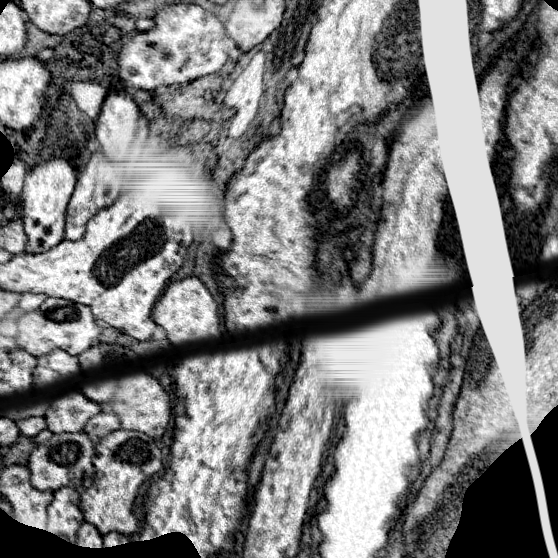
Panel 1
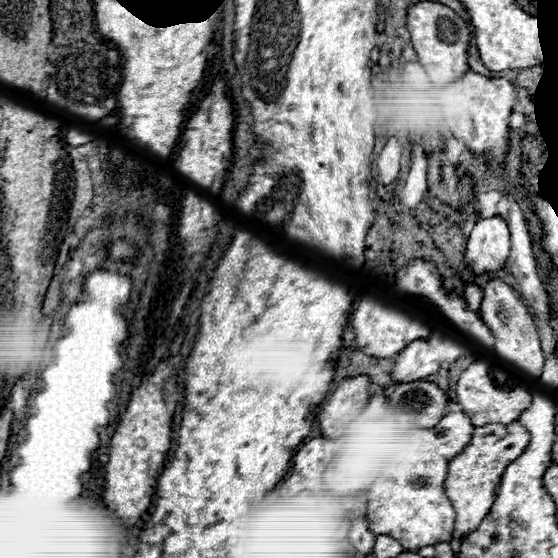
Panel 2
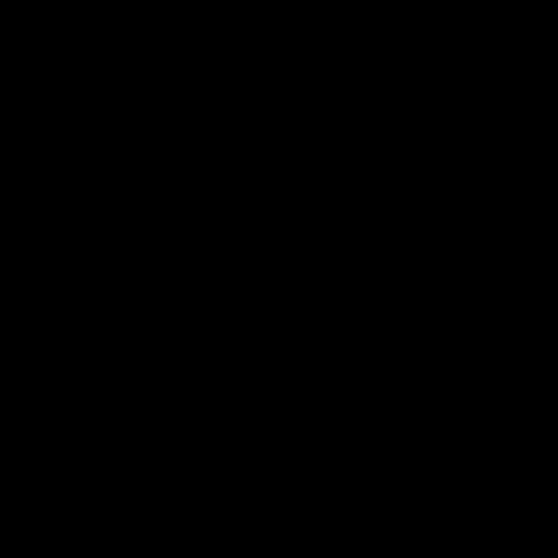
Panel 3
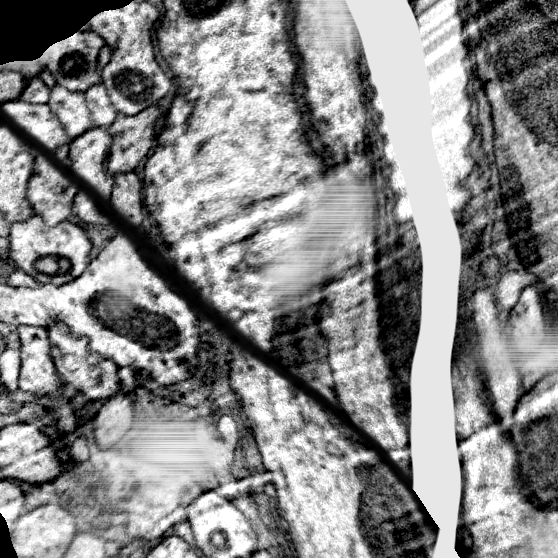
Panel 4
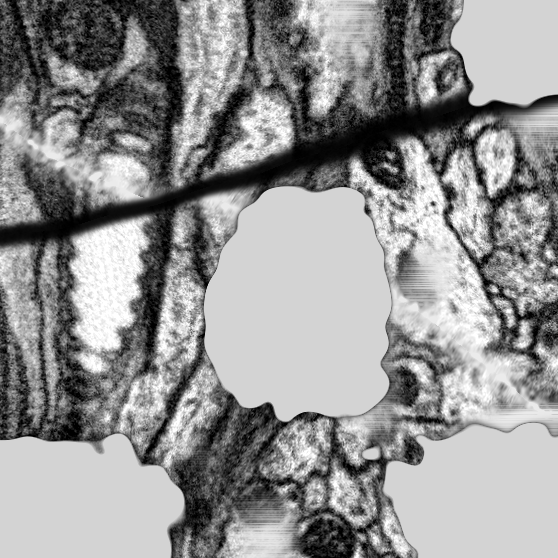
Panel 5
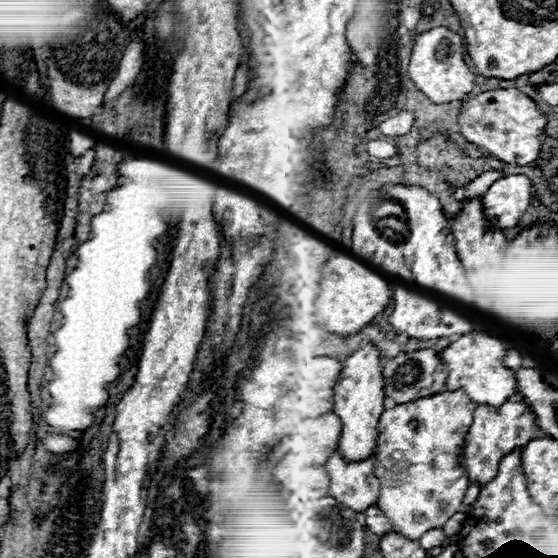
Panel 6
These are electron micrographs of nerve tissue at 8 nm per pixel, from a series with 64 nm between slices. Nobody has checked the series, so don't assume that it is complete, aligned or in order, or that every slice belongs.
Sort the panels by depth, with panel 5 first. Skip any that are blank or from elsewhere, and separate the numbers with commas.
5, 6, 1, 4, 2

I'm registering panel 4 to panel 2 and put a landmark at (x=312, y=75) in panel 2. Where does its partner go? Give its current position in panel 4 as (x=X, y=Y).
(x=323, y=480)

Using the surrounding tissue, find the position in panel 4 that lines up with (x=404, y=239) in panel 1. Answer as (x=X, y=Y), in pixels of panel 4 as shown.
(x=362, y=380)

